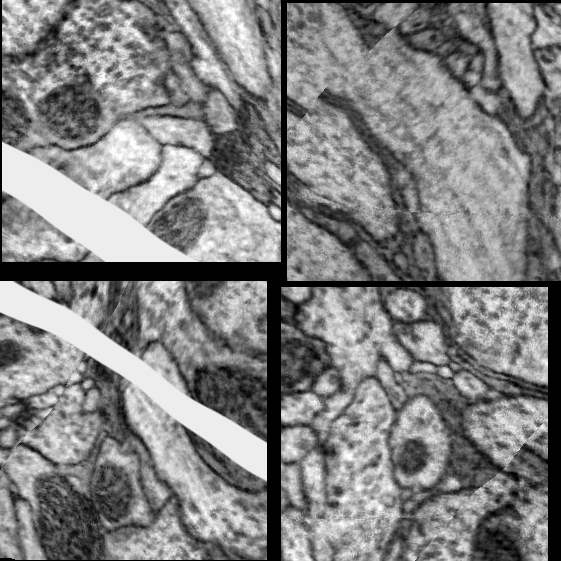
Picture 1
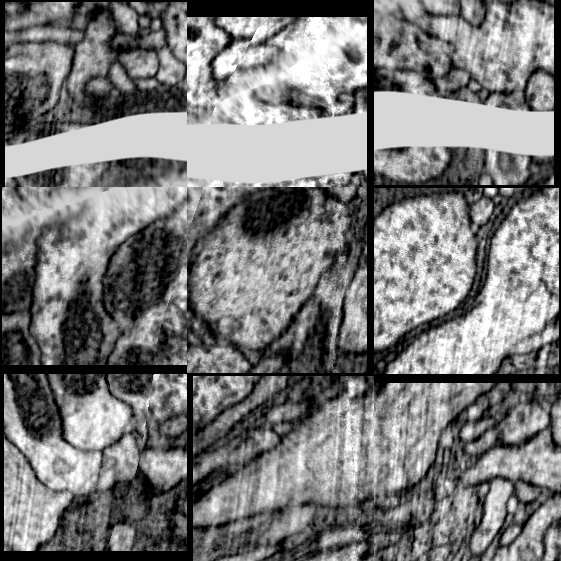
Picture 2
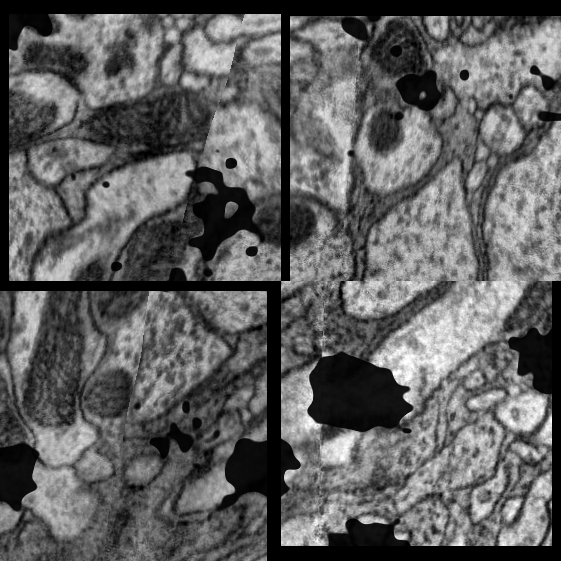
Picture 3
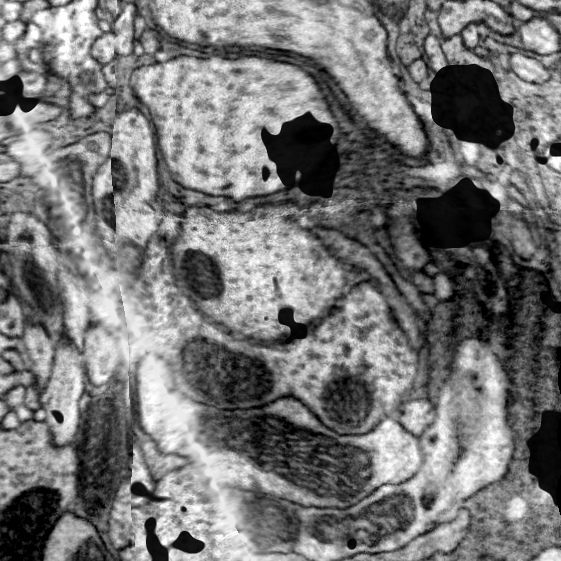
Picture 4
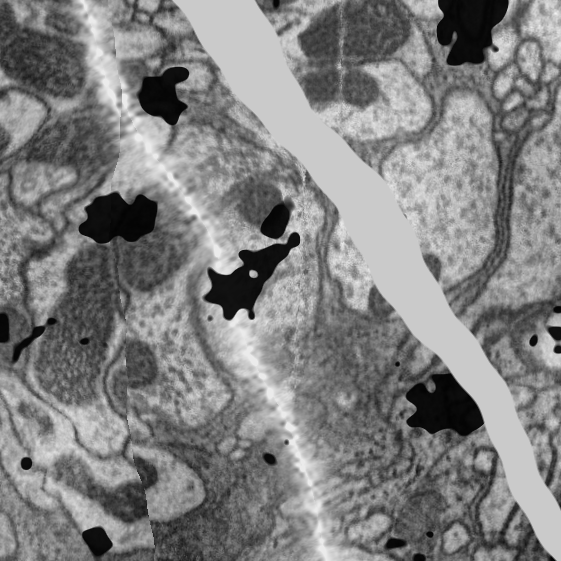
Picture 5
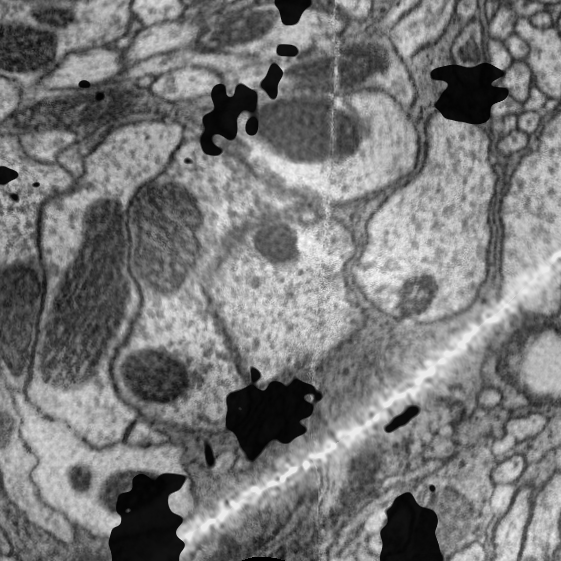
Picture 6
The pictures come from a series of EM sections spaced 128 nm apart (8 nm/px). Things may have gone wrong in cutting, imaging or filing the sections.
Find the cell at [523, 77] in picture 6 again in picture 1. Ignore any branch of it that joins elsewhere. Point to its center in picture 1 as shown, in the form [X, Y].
[409, 305]

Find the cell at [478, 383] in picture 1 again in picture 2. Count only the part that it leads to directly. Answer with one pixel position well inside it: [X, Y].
[479, 214]

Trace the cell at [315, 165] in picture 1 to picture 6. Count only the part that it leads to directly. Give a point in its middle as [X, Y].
[429, 235]

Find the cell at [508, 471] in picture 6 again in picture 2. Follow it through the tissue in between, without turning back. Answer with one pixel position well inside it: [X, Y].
[525, 492]

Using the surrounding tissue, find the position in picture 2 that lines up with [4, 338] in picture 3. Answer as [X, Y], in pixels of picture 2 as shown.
[32, 308]

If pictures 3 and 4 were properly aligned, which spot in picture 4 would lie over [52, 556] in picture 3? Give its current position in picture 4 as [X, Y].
[513, 475]

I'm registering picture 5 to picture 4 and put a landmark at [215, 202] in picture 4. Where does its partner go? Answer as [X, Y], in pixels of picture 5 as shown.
[321, 232]

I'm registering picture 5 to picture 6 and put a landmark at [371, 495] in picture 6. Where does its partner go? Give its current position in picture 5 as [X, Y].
[358, 478]

